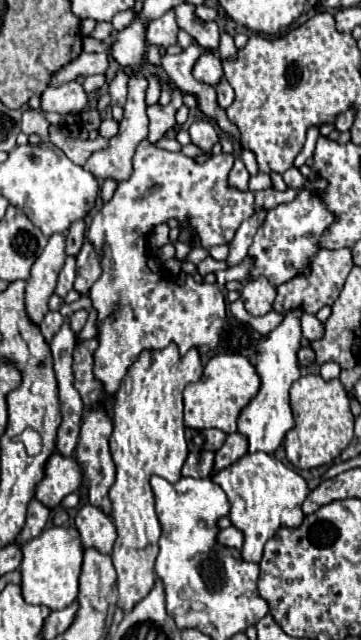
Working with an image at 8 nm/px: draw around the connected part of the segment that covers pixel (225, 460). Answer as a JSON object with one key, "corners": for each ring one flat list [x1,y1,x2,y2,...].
{"corners":[[239,432,229,434,225,444,215,452,215,466,211,476,215,476,219,470,235,464,239,458,243,458,247,454,247,440,243,436,239,436]]}

